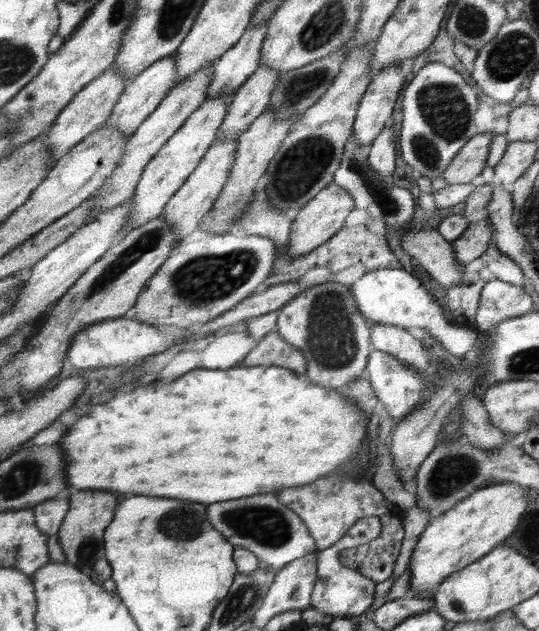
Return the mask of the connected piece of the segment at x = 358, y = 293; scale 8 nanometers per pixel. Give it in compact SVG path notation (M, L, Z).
M381 267L369 271L349 287L357 299L358 308L369 322L395 324L405 329L412 326L422 328L441 342L441 346L446 350L446 356L452 360L464 360L479 338L480 332L473 329L449 328L443 310L433 302L431 294L415 276L411 276L403 268Z

